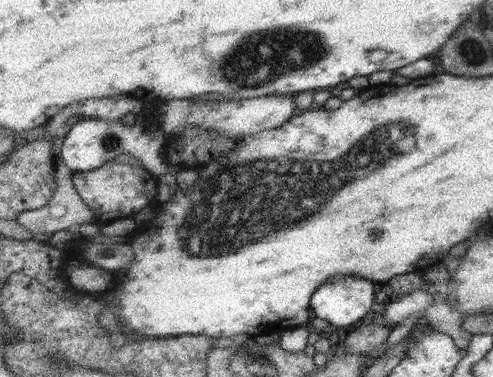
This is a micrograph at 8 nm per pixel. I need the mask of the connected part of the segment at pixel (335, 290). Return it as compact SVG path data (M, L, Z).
M333 276L312 295L310 307L317 317L331 321L337 327L354 328L375 305L375 283L361 276Z

